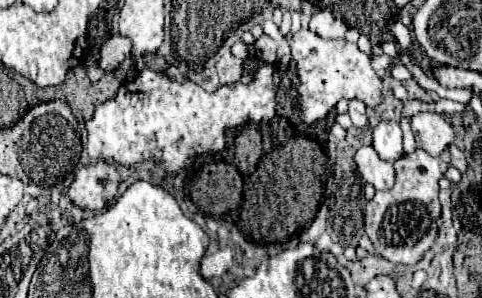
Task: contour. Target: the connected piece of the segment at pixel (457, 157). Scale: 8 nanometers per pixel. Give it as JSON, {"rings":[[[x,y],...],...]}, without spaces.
{"rings":[[[456,144],[450,146],[450,164],[452,164],[454,168],[458,168],[460,172],[466,170],[466,158],[464,158],[464,152],[462,152]]]}

